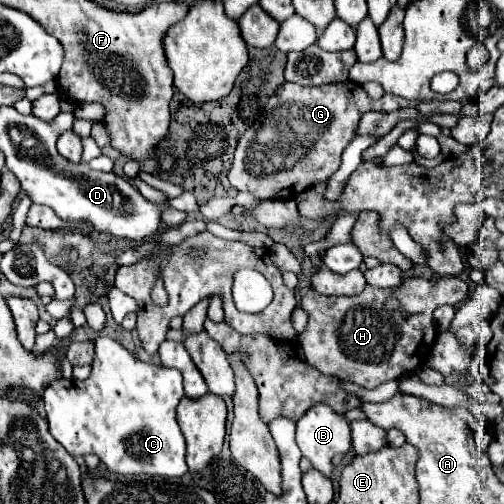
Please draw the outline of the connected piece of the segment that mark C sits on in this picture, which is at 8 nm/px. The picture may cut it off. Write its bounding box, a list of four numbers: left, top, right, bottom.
[42,335,188,477]

